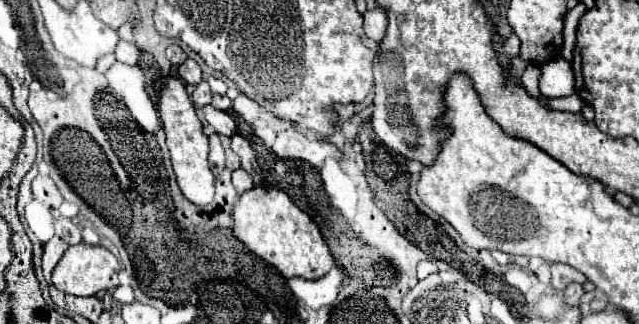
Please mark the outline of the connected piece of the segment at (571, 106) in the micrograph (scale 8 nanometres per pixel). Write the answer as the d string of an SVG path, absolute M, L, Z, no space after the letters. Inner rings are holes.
M577 94L565 96L565 98L553 98L553 100L547 98L547 104L549 104L549 108L563 110L563 112L581 112L581 108L585 106Z

